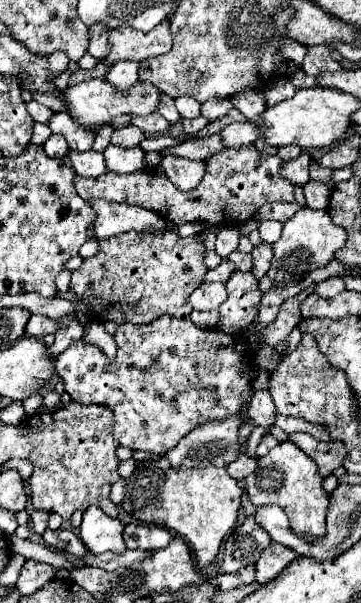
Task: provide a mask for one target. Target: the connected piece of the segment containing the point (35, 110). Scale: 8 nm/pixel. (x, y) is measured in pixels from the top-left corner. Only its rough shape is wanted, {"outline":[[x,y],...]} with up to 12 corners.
{"outline":[[36,101],[28,103],[34,121],[48,123],[52,111]]}

